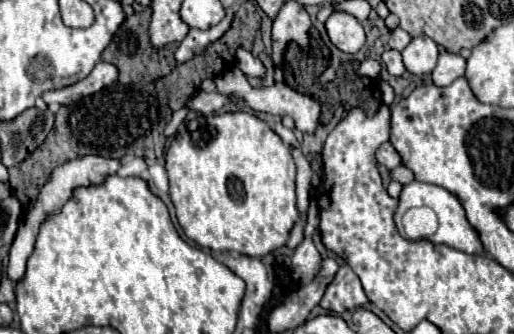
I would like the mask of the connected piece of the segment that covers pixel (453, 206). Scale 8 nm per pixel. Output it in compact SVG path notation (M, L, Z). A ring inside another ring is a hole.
M411 181L409 185L403 185L401 195L399 195L399 207L397 207L397 211L395 211L395 225L397 225L397 229L399 229L399 233L401 233L403 237L423 239L423 237L419 237L419 235L405 235L405 229L403 229L403 223L401 223L401 221L403 221L403 213L405 213L407 209L411 209L411 207L421 207L421 205L431 207L431 209L437 213L437 217L439 217L439 227L437 227L437 231L435 231L433 235L427 237L427 241L431 241L431 243L443 243L443 245L449 245L449 247L453 247L453 249L465 251L465 253L477 253L477 255L483 253L483 245L481 245L475 229L469 225L469 221L467 221L467 217L465 217L465 211L463 211L463 207L461 207L461 203L459 203L459 199L457 199L455 195L451 195L447 189L443 189L443 187L439 187L439 185L431 185L431 183Z

